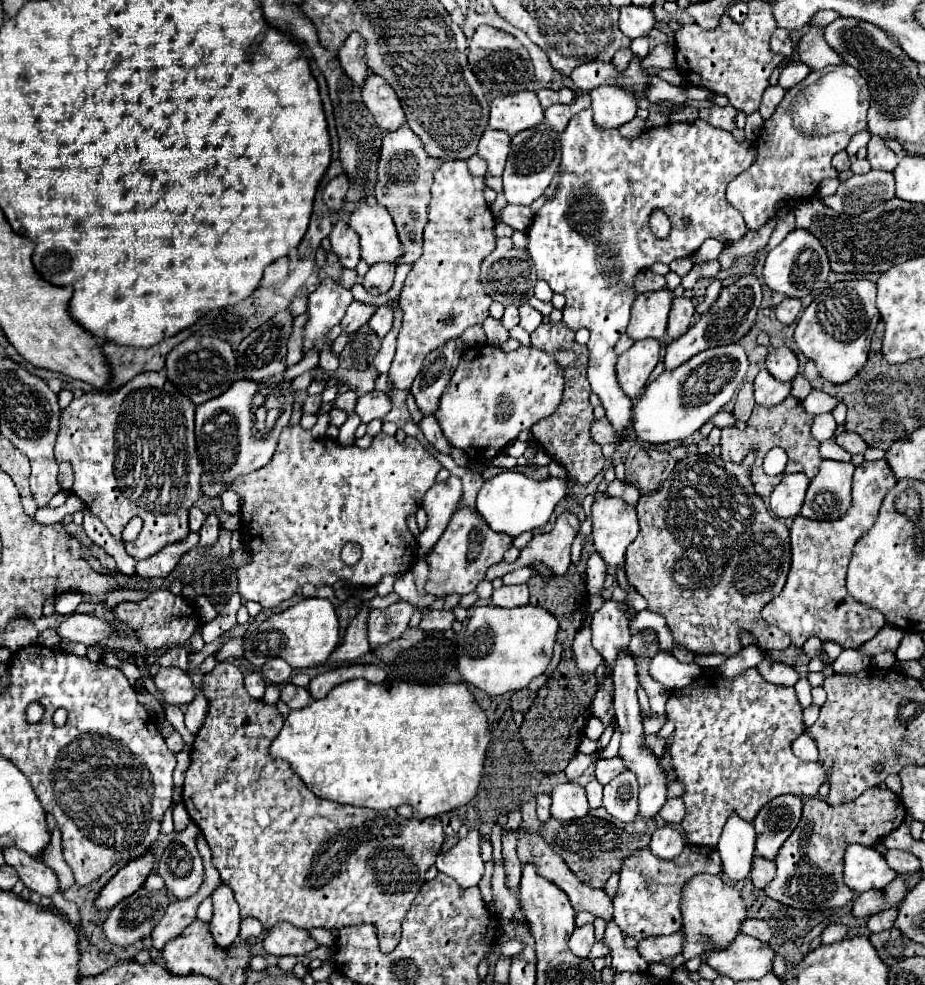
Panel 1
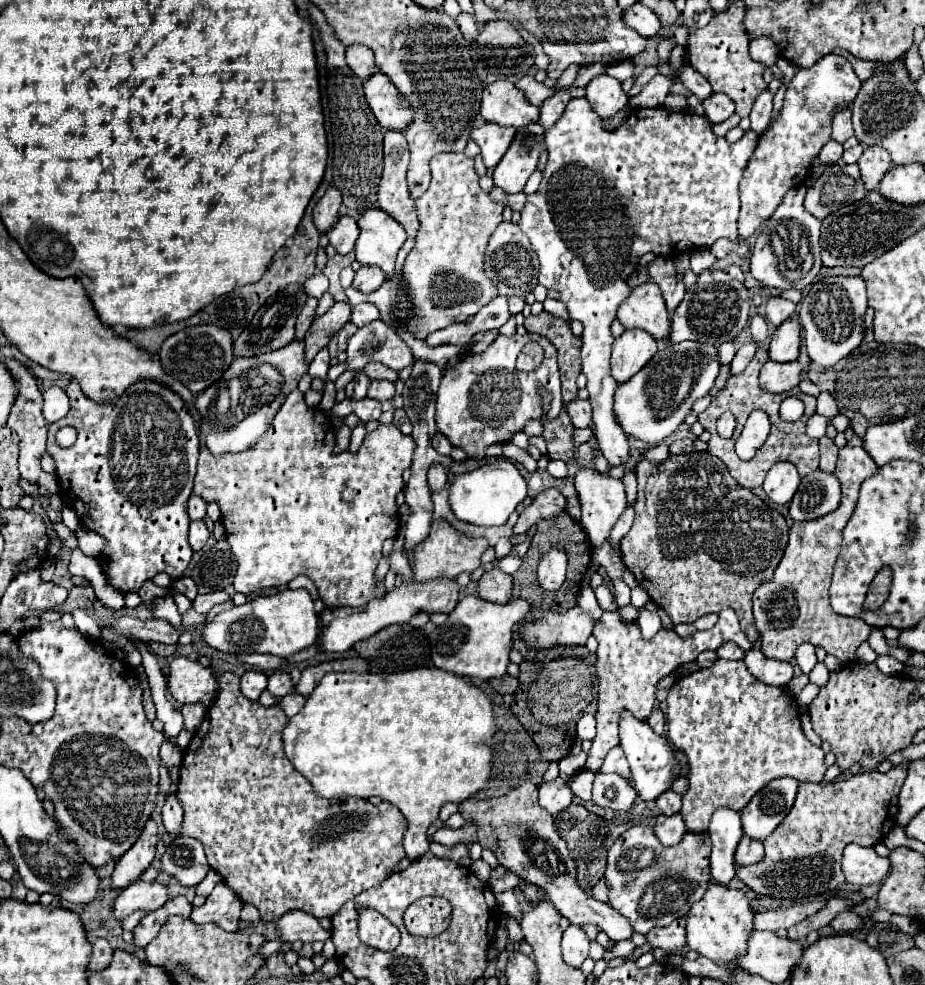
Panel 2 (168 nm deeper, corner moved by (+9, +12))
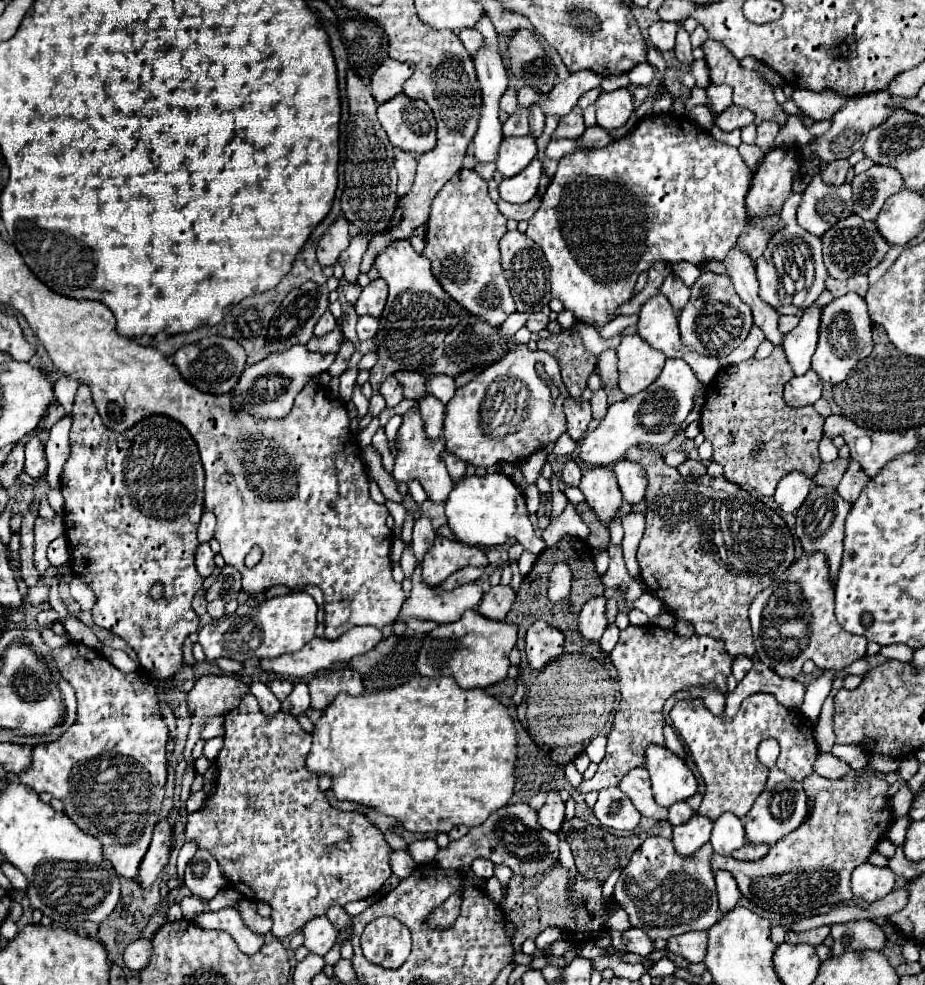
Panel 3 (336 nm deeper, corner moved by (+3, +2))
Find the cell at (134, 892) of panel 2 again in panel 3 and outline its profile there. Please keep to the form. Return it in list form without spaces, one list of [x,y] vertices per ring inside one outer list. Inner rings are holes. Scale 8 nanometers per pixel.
[[[191,895],[191,897],[181,899],[181,901],[179,901],[179,907],[181,907],[181,911],[183,911],[183,917],[189,919],[189,921],[193,921],[195,915],[199,915],[199,913],[203,911],[203,899]]]

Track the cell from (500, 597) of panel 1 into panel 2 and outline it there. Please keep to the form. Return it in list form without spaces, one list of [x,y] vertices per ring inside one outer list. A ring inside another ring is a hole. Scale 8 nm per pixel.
[[[501,569],[485,571],[485,575],[479,579],[477,597],[491,601],[491,603],[507,603],[511,599],[513,579],[511,575],[503,573]]]

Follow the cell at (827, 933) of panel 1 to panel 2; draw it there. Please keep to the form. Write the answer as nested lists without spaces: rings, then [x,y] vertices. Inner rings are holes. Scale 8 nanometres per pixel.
[[[843,911],[831,921],[831,927],[837,933],[853,933],[853,931],[859,931],[863,927],[863,919],[853,911]]]

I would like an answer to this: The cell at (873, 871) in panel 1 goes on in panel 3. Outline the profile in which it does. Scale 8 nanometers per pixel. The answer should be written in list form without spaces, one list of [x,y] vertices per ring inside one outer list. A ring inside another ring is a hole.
[[[863,863],[855,867],[851,875],[851,889],[853,889],[853,895],[865,899],[867,903],[873,903],[889,895],[895,887],[895,881],[897,881],[897,875],[889,867]]]

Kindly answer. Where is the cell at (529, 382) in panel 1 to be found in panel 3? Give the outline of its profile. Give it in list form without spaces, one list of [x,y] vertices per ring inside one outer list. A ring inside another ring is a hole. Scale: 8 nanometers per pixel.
[[[515,343],[513,349],[509,349],[499,361],[495,361],[495,365],[489,365],[471,383],[459,387],[453,399],[447,403],[445,425],[443,425],[445,449],[475,467],[491,467],[499,461],[511,461],[511,463],[523,461],[535,451],[541,451],[549,443],[557,441],[557,437],[567,431],[565,413],[563,413],[563,403],[567,397],[569,393],[567,393],[567,387],[563,385],[557,361],[539,349],[531,351],[523,343]],[[537,365],[543,365],[545,377],[539,375]],[[551,385],[559,389],[557,399],[551,397]]]

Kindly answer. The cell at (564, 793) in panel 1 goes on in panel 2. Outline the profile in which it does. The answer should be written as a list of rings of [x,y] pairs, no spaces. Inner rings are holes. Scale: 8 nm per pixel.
[[[561,777],[539,785],[539,805],[547,809],[551,815],[569,807],[571,801],[573,801],[573,793],[569,789],[569,783],[563,781]]]

